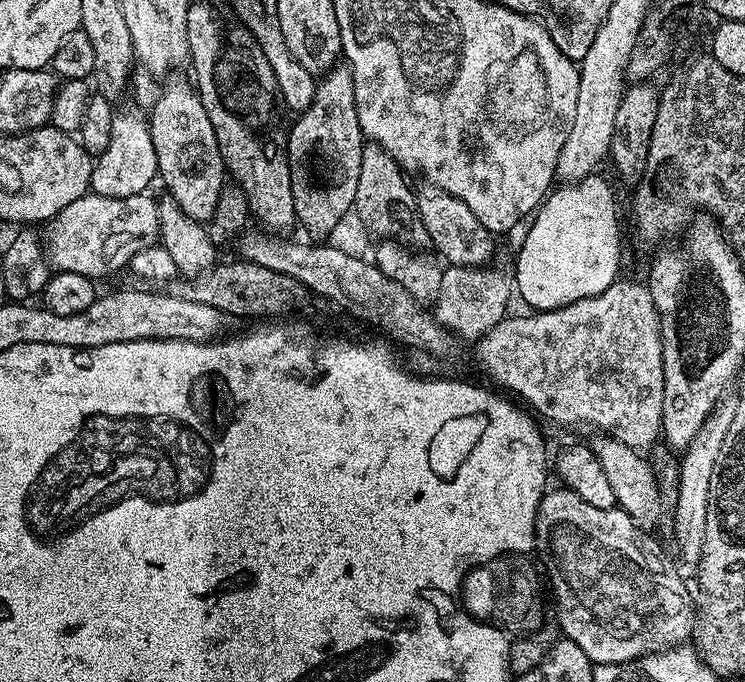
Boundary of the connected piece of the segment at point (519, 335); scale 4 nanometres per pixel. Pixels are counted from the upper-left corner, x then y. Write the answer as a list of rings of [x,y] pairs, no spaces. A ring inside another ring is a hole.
[[[618,278],[602,294],[591,296],[590,298],[582,298],[578,302],[566,304],[562,308],[536,310],[528,315],[532,316],[515,316],[515,314],[509,314],[498,322],[498,326],[494,326],[485,336],[481,336],[479,340],[475,341],[476,360],[480,363],[481,370],[490,379],[501,384],[504,388],[509,388],[509,390],[504,389],[509,393],[517,392],[525,400],[523,403],[537,417],[545,416],[546,419],[553,420],[554,423],[561,424],[564,428],[576,428],[579,424],[589,424],[590,427],[596,428],[592,430],[595,430],[597,433],[605,436],[613,436],[618,442],[624,442],[626,446],[637,450],[645,450],[644,448],[650,447],[656,439],[661,439],[662,425],[664,423],[664,415],[662,414],[662,398],[664,397],[662,330],[660,329],[658,310],[654,306],[654,298],[650,294],[647,283],[640,281],[639,284],[636,280]]]

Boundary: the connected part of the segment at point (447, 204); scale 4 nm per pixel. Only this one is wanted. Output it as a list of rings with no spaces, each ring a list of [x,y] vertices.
[[[424,186],[416,192],[416,205],[422,226],[426,226],[426,234],[430,234],[430,245],[441,261],[457,268],[483,268],[491,261],[488,259],[496,252],[496,244],[492,241],[494,233],[478,222],[466,202],[440,188]]]

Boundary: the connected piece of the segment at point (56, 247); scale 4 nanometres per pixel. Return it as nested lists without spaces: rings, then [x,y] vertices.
[[[142,192],[130,198],[106,198],[89,194],[78,198],[78,202],[70,202],[70,206],[66,206],[66,210],[62,210],[52,220],[47,221],[43,229],[42,243],[49,265],[57,272],[73,272],[89,276],[94,282],[100,282],[103,276],[112,276],[123,268],[125,271],[131,265],[134,254],[138,254],[138,250],[155,245],[159,241],[158,203],[150,197],[151,195]]]

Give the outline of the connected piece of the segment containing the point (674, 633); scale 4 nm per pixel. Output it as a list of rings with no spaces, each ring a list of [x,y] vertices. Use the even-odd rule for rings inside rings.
[[[556,486],[545,491],[542,502],[538,506],[536,515],[536,547],[535,551],[540,552],[540,560],[544,563],[546,571],[552,575],[552,592],[556,595],[555,611],[560,617],[561,633],[565,639],[573,641],[576,646],[581,647],[582,652],[592,661],[593,665],[598,664],[621,664],[622,662],[637,660],[638,657],[647,653],[661,652],[664,649],[675,648],[683,645],[692,635],[695,624],[695,603],[692,604],[690,592],[673,560],[662,550],[659,542],[639,528],[633,519],[630,518],[624,509],[620,507],[601,510],[596,506],[590,506],[590,502],[582,502],[578,494],[574,494],[570,488]]]

